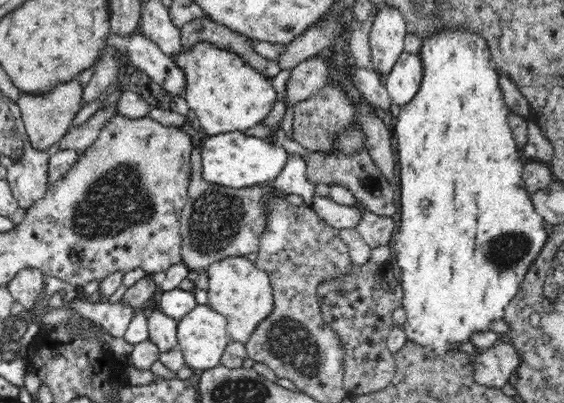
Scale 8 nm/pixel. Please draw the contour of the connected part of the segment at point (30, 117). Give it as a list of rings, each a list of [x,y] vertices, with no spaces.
[[[75,78],[55,85],[49,93],[25,93],[16,101],[21,112],[25,132],[31,146],[39,151],[48,151],[65,131],[72,126],[73,117],[81,109],[81,93],[84,87]]]

